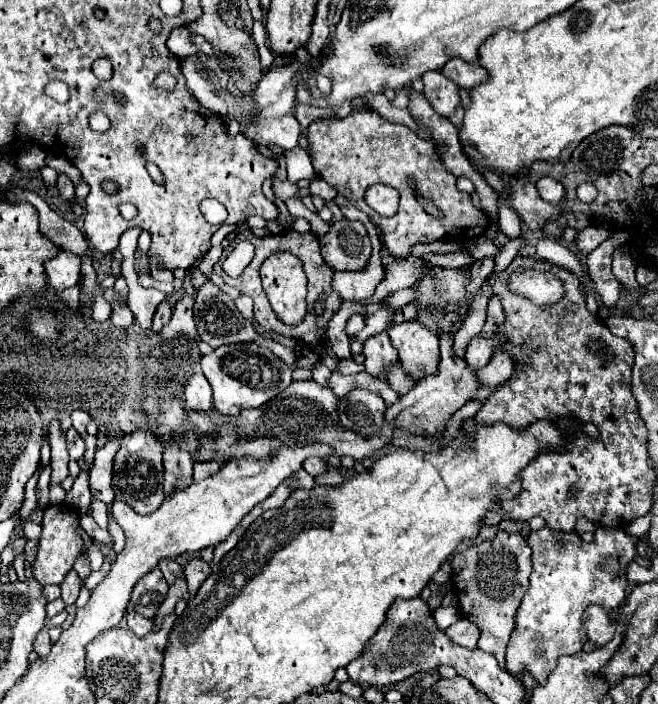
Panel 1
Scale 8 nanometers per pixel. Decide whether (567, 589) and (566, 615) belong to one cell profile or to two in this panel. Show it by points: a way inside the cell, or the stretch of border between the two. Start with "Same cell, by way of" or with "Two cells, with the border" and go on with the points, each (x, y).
Same cell, by way of (562, 601)

